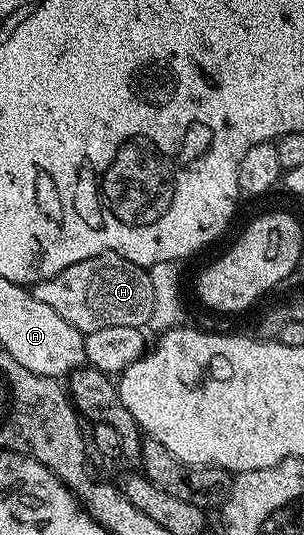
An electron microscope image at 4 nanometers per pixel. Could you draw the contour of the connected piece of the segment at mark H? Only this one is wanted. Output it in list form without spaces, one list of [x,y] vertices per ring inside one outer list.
[[[104,252],[67,266],[50,280],[43,280],[32,289],[39,302],[47,302],[71,326],[83,333],[103,330],[107,326],[131,326],[144,329],[151,318],[151,278],[148,271],[114,252]]]

